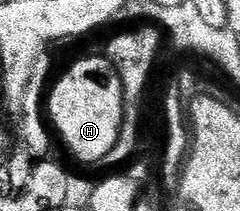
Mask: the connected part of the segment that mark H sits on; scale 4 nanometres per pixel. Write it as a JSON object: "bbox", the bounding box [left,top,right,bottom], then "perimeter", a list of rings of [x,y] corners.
{"bbox":[48,56,124,166],"perimeter":[[[107,56],[84,57],[76,61],[60,78],[51,86],[52,94],[48,97],[48,113],[52,116],[52,125],[60,132],[64,145],[80,161],[95,166],[118,143],[118,135],[124,126],[124,92],[122,91],[122,79],[116,74]]]}

